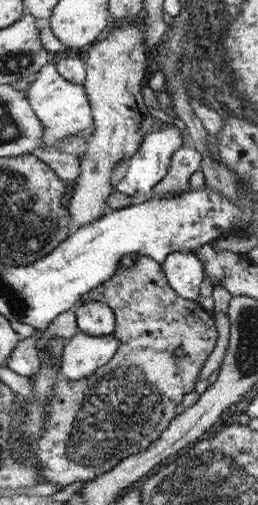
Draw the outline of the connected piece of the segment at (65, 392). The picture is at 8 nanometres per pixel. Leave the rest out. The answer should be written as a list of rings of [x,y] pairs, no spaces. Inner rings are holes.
[[[138,256],[134,258],[134,263],[130,268],[122,268],[120,263],[119,269],[106,283],[102,286],[98,286],[95,290],[92,290],[88,294],[84,294],[78,305],[85,304],[91,301],[101,301],[113,309],[115,313],[115,331],[113,335],[119,340],[119,349],[116,350],[114,357],[106,365],[99,367],[95,373],[88,378],[79,380],[60,380],[55,383],[54,392],[51,395],[50,402],[47,403],[47,421],[46,430],[43,431],[42,437],[38,439],[38,447],[36,449],[36,455],[38,457],[38,469],[40,469],[40,478],[44,483],[55,483],[62,486],[66,486],[75,481],[85,481],[96,479],[98,475],[111,471],[114,467],[118,466],[123,459],[130,457],[130,455],[138,454],[140,450],[146,450],[152,442],[158,441],[160,434],[174,421],[177,413],[177,408],[183,403],[184,396],[194,390],[194,386],[198,381],[197,377],[200,375],[200,370],[204,365],[206,359],[214,345],[216,345],[216,337],[218,337],[218,331],[216,331],[216,325],[214,325],[214,319],[212,319],[213,312],[208,312],[202,308],[202,305],[196,300],[184,299],[180,297],[172,289],[167,277],[158,261],[154,259]],[[182,347],[186,356],[182,357],[182,360],[177,360],[174,357],[174,350]]]

